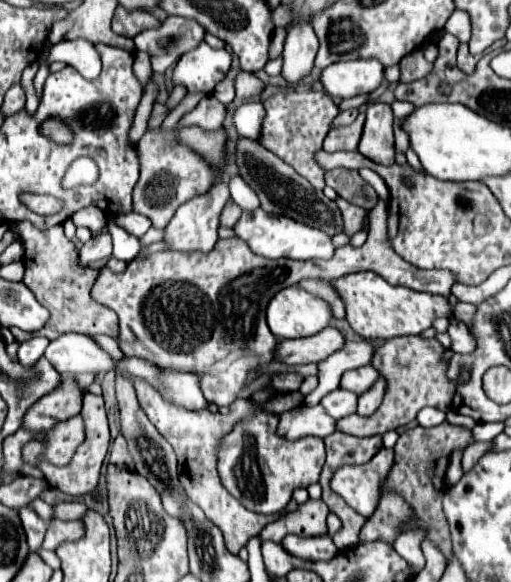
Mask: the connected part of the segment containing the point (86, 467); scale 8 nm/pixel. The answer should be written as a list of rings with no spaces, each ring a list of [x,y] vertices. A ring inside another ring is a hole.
[[[84,390],[82,420],[84,420],[84,426],[86,426],[86,442],[82,442],[82,446],[78,446],[78,450],[74,452],[74,458],[70,460],[70,466],[50,466],[50,462],[44,462],[44,458],[40,458],[42,450],[44,450],[44,442],[34,440],[34,442],[28,442],[22,449],[22,458],[25,462],[34,462],[44,472],[44,476],[48,478],[48,482],[54,488],[60,488],[63,493],[71,496],[82,496],[82,494],[88,494],[96,488],[100,468],[102,468],[102,460],[108,452],[110,432],[108,432],[108,420],[106,420],[106,410],[104,410],[102,396],[96,396],[88,390]]]

